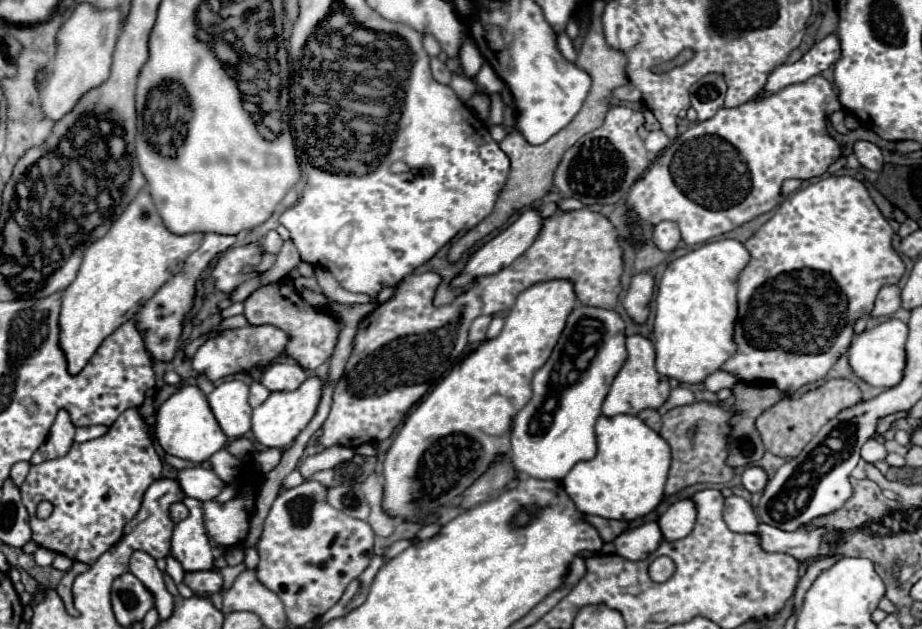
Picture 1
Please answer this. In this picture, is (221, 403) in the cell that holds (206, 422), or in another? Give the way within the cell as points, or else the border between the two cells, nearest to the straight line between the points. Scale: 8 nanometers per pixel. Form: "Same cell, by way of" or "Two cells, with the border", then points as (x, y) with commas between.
Two cells, with the border (207, 396), (212, 413), (214, 413), (222, 431), (230, 440)

